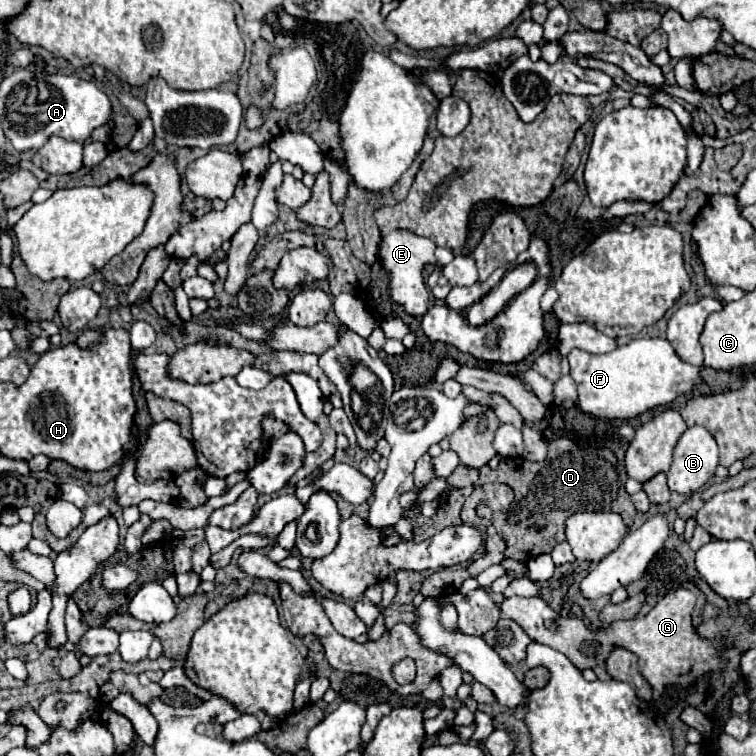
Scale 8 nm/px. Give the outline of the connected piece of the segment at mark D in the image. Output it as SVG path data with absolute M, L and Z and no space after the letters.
M567 436L551 442L549 454L543 462L501 458L495 470L489 468L489 482L507 484L515 492L515 500L509 510L503 512L503 522L497 522L497 532L507 544L505 554L513 560L531 560L539 554L551 552L555 544L565 540L565 518L577 510L611 510L621 514L627 526L631 526L635 518L635 506L625 490L625 468L619 466L617 456L609 448L593 448L593 452L579 448Z

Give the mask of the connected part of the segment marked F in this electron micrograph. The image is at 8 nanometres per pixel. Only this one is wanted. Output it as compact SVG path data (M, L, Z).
M665 338L631 340L629 344L599 356L583 350L571 350L567 360L571 366L571 378L577 384L579 408L587 414L609 420L635 418L655 406L671 404L679 394L695 388L703 370L703 366L683 362Z

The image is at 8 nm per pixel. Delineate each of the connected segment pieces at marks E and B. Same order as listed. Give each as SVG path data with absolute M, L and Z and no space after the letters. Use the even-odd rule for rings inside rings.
M393 230L387 236L381 238L379 244L379 262L389 274L389 294L391 300L399 306L405 308L409 316L423 316L427 312L427 302L429 302L429 290L423 280L423 268L427 264L435 266L435 242L423 236L415 236L413 232L407 230Z
M691 426L675 446L673 464L667 472L669 488L679 494L691 494L713 478L717 464L715 438L703 426Z

